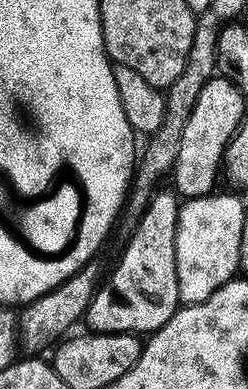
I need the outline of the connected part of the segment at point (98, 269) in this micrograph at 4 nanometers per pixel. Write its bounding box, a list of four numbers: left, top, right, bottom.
[19,262,106,354]

